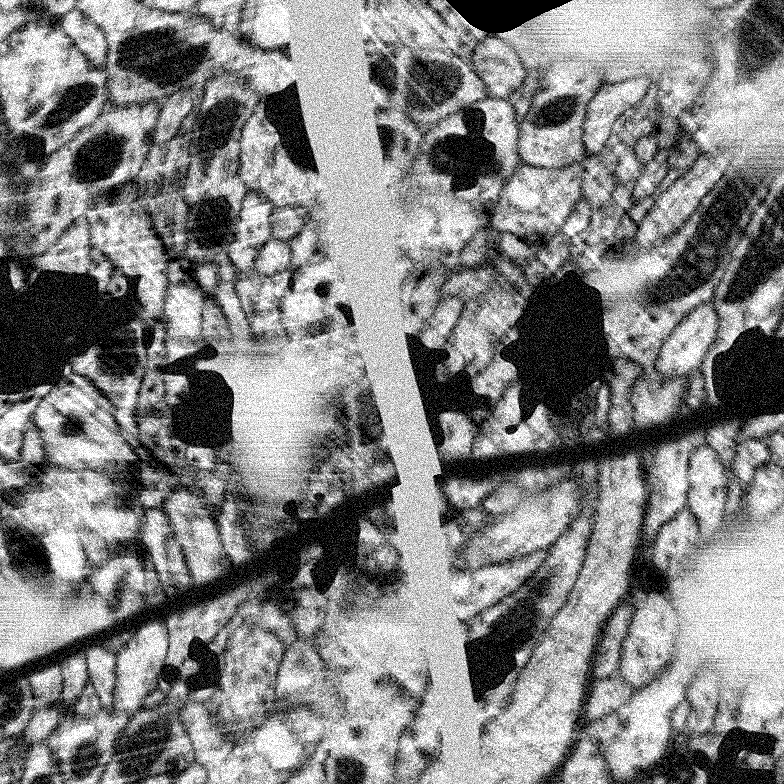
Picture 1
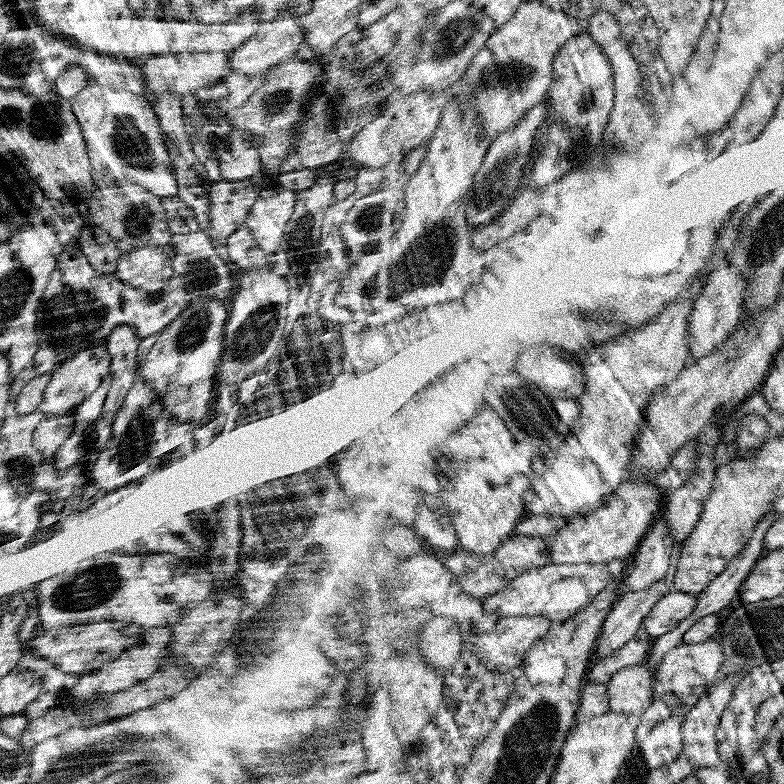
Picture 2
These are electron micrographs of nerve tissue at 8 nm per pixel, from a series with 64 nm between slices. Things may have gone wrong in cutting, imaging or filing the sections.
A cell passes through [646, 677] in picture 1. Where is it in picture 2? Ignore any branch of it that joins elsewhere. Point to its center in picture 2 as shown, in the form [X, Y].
[631, 691]

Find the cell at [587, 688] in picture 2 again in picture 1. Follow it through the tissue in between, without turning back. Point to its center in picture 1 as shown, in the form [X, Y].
[605, 696]

